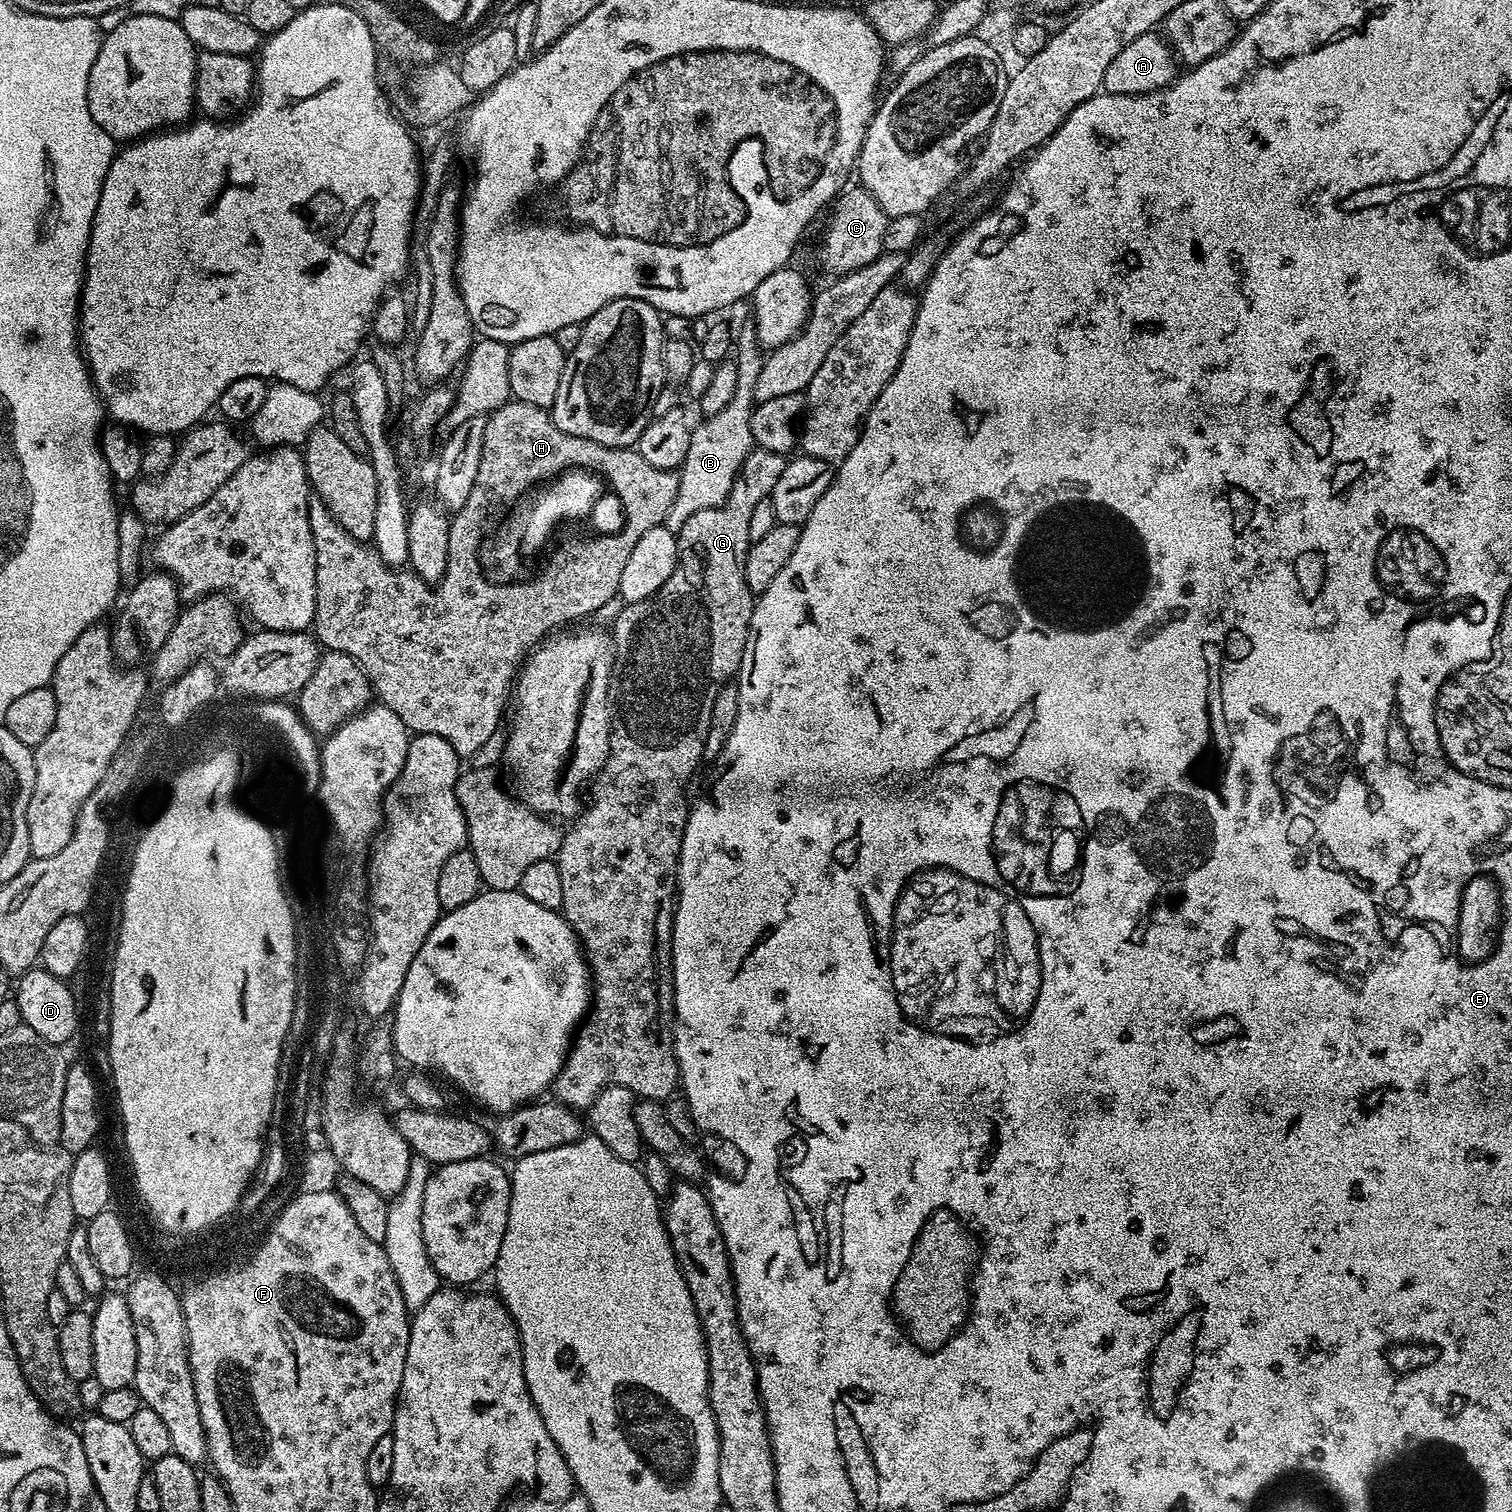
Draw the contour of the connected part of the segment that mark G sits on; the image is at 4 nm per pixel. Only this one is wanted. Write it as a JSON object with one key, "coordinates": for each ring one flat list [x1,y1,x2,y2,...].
{"coordinates":[[753,447,752,451,745,458,745,461,742,462,740,471,736,473,736,480,733,485,730,486,729,496,726,500,717,508,703,508,702,510,699,510,698,513,692,514,691,517,686,520,686,524,682,526,680,532,675,533,677,540,677,565,674,566,674,572,670,575,670,578,666,579,662,588,658,589,652,597,648,597,644,601,634,602,633,604,625,603,623,607,621,607,618,615,616,615,615,621,610,628,610,635,614,645,614,655,612,657,612,683,610,685,610,707,612,710,610,750,608,751,606,762,600,767,599,772,596,773,594,783,591,785,591,787,593,786,592,801,590,801,589,804,587,801,586,807,581,811,579,816,575,817,575,820,570,826,572,829,570,829,569,832,565,831,563,833,560,842,560,851,558,853,558,863,560,865,560,873,562,874,562,902,564,903,562,915,564,919,567,920,570,927,576,931,577,940,582,945,583,951,590,957,590,976,594,981,594,1007,587,1013,583,1023,579,1025,578,1035,573,1039,568,1049,568,1054,564,1058,564,1065,561,1066,559,1074,557,1074,555,1080,553,1080,550,1085,551,1091,556,1091,555,1099,559,1101,559,1103,567,1104,568,1107,573,1110,587,1109,588,1105,591,1104,594,1097,597,1096,602,1089,610,1088,614,1084,622,1086,626,1090,630,1090,633,1097,664,1102,675,1093,672,1091,677,1091,680,1083,680,1067,676,1061,676,1046,674,1043,674,1005,672,1002,672,917,676,911,676,867,680,865,682,838,684,837,684,831,686,830,688,809,690,807,690,796,687,796,687,794,684,793,684,787,688,784,688,775,691,774,692,768,698,767,700,760,703,761,705,759,704,743,706,742,708,727,710,726,710,710,714,710,714,700,718,698,720,691,723,690,740,671,740,663,744,657,746,642,748,641,748,631,750,630,750,622,752,621,752,606,754,603,754,593,750,590,750,586,746,586,746,554,748,553,749,544,752,543,752,539,750,538,750,517,754,514,754,506,758,506,758,502,762,502,771,497,774,486,777,484,778,478,782,474,785,463,785,453,771,452,770,450,762,450,761,448]]}

